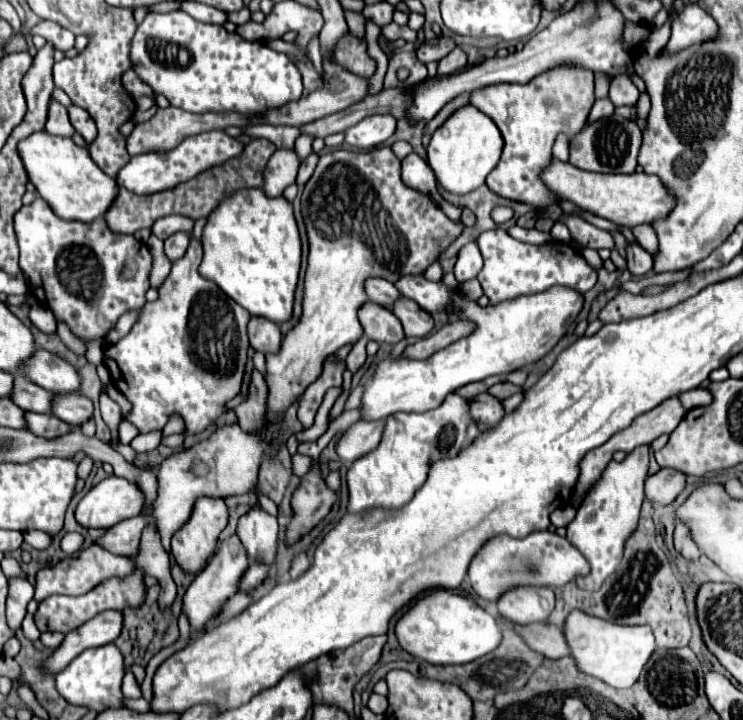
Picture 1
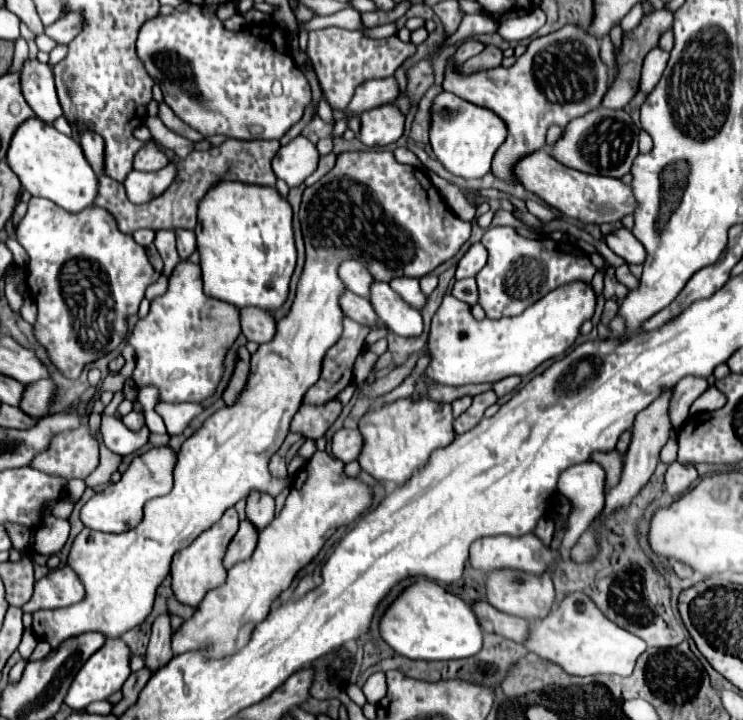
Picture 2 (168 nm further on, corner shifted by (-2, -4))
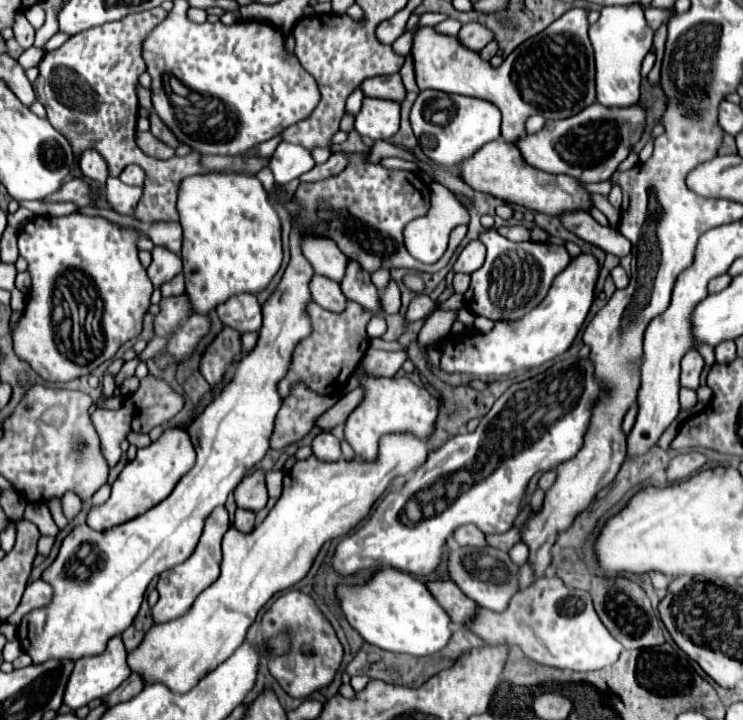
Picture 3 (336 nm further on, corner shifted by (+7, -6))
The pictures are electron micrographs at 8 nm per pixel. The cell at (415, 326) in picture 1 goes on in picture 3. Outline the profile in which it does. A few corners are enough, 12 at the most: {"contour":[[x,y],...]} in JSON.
{"contour":[[356,260],[340,288],[348,300],[380,312],[378,290]]}

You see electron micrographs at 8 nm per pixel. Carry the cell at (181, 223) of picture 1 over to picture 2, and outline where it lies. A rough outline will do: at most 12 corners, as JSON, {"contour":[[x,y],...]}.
{"contour":[[159,230],[155,246],[169,276],[179,262],[175,250],[175,230]]}

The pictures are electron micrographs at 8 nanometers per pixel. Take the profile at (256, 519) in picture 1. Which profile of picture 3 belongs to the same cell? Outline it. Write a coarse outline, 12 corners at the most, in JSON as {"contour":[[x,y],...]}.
{"contour":[[264,470],[246,474],[234,490],[240,508],[266,506]]}

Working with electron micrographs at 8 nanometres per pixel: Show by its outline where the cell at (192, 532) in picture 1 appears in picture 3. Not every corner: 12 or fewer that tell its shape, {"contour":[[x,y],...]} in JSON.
{"contour":[[218,506],[192,556],[162,572],[154,624],[188,612],[220,576],[228,512]]}

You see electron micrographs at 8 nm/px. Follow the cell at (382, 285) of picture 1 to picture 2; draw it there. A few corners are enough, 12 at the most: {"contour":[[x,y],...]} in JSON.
{"contour":[[347,260],[339,268],[345,286],[363,298],[375,282],[369,270]]}

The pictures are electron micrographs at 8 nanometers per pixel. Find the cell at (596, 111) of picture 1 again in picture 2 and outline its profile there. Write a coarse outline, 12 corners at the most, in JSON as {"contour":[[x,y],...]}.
{"contour":[[662,8],[623,38],[619,74],[601,106],[619,110],[637,92],[645,54],[671,28]]}

